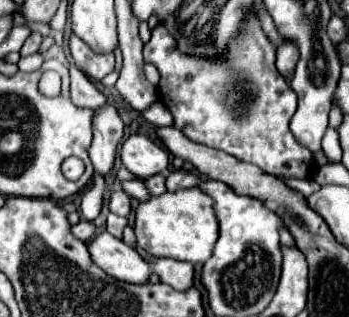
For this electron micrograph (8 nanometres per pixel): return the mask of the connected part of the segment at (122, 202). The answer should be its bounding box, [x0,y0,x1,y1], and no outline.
[110,191,130,217]

